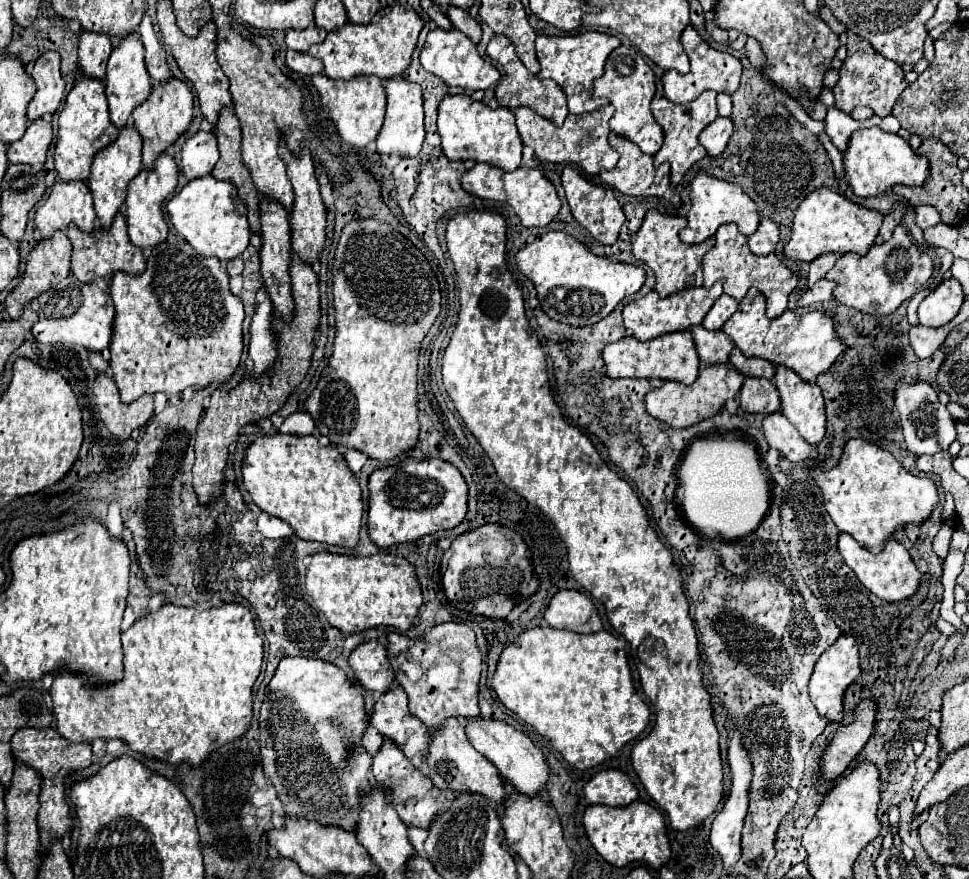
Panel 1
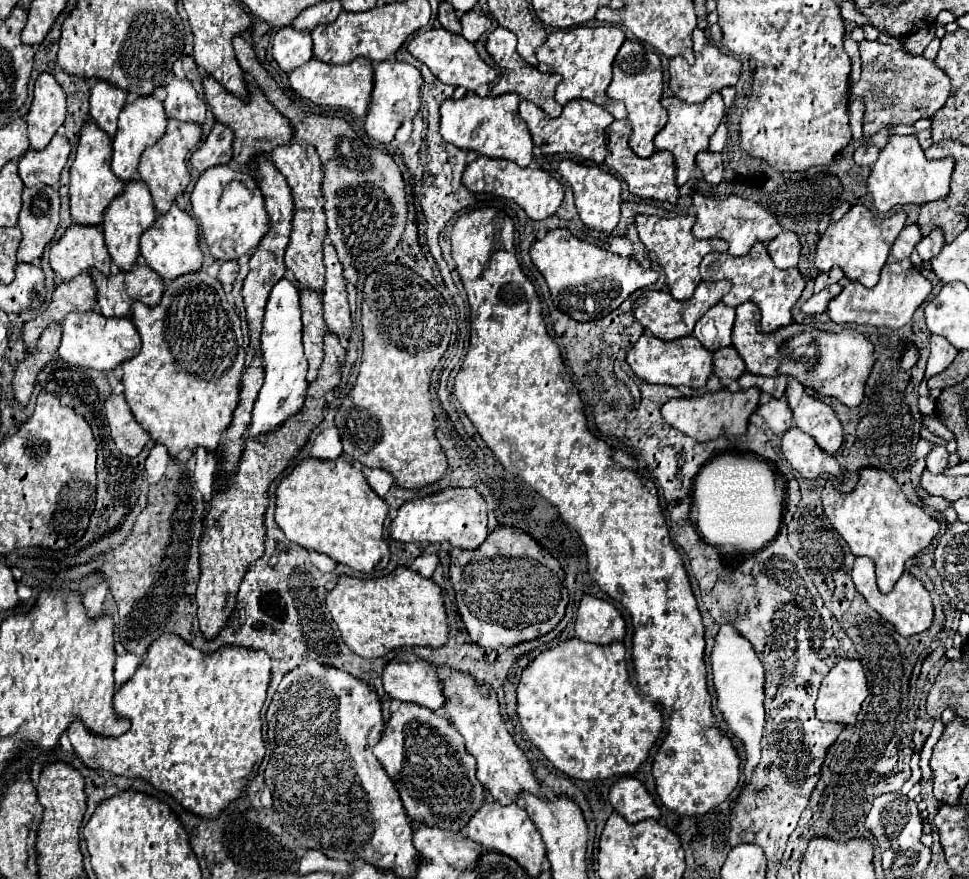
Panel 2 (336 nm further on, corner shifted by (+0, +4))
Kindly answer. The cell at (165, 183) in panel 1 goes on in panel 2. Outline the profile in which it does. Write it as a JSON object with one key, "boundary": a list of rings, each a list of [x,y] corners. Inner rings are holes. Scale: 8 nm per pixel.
{"boundary":[[[177,205],[169,209],[167,215],[161,215],[157,223],[143,233],[141,237],[141,255],[145,263],[159,273],[165,281],[173,281],[185,273],[199,271],[203,267],[203,253],[199,247],[199,231],[195,219],[191,219],[185,211],[181,211]]]}

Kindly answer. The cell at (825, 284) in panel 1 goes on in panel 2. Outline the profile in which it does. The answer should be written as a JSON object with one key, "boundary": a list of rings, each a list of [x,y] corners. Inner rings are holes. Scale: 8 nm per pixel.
{"boundary":[[[835,283],[835,285],[825,287],[821,293],[815,293],[809,301],[805,301],[803,307],[801,307],[801,311],[807,313],[807,315],[817,315],[817,313],[827,311],[827,303],[829,303],[833,297],[837,297],[837,295],[841,293],[841,289],[843,289],[841,283]]]}

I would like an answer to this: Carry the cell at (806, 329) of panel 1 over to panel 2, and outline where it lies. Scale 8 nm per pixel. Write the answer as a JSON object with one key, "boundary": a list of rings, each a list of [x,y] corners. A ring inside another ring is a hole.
{"boundary":[[[743,303],[741,307],[737,307],[733,347],[745,361],[749,373],[763,377],[791,375],[819,395],[835,397],[849,407],[861,405],[865,397],[865,383],[875,363],[873,345],[853,329],[845,329],[841,333],[825,333],[819,329],[809,329],[807,325],[793,323],[789,327],[781,327],[775,333],[763,333],[761,313],[755,303]]]}

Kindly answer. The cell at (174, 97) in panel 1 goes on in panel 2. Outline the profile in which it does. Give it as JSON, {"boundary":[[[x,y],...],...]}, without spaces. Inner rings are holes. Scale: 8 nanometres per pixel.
{"boundary":[[[169,119],[167,133],[163,135],[163,139],[159,139],[157,145],[149,147],[143,153],[141,163],[139,163],[139,177],[149,187],[153,203],[155,203],[155,211],[159,215],[169,211],[169,207],[177,201],[177,197],[187,189],[187,185],[191,181],[191,173],[187,169],[187,159],[189,159],[191,151],[197,149],[199,141],[201,141],[201,127],[199,125],[177,123],[177,119]]]}

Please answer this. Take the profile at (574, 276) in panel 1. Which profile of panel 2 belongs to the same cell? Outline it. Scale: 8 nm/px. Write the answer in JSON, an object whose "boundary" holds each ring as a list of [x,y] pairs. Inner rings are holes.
{"boundary":[[[553,229],[531,245],[531,259],[545,277],[559,311],[575,321],[595,321],[615,311],[633,291],[645,289],[659,279],[653,269],[641,267],[631,257],[615,255],[571,235],[569,229]]]}

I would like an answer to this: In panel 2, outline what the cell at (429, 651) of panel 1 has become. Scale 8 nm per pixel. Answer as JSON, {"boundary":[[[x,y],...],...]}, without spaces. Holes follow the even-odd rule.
{"boundary":[[[437,667],[437,673],[445,689],[443,709],[449,715],[453,727],[463,735],[467,751],[477,759],[477,779],[483,783],[489,795],[501,805],[515,803],[523,793],[543,797],[539,781],[533,775],[533,765],[505,729],[505,723],[499,713],[497,695],[491,689],[479,685],[471,675],[459,673],[451,667]]]}

